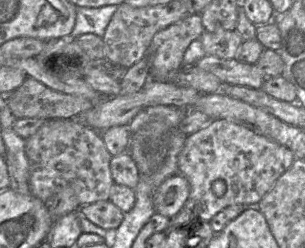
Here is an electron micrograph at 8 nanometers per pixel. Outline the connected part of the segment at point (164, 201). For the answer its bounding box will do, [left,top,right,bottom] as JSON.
[153,173,190,218]

